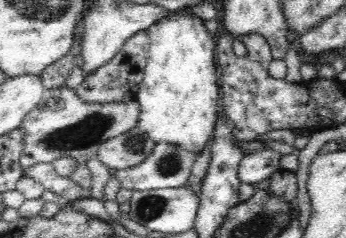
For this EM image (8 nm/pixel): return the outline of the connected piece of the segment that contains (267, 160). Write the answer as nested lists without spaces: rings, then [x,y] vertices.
[[[269,148],[245,155],[238,166],[238,179],[245,184],[263,185],[275,170],[280,169],[279,160],[281,154]]]

